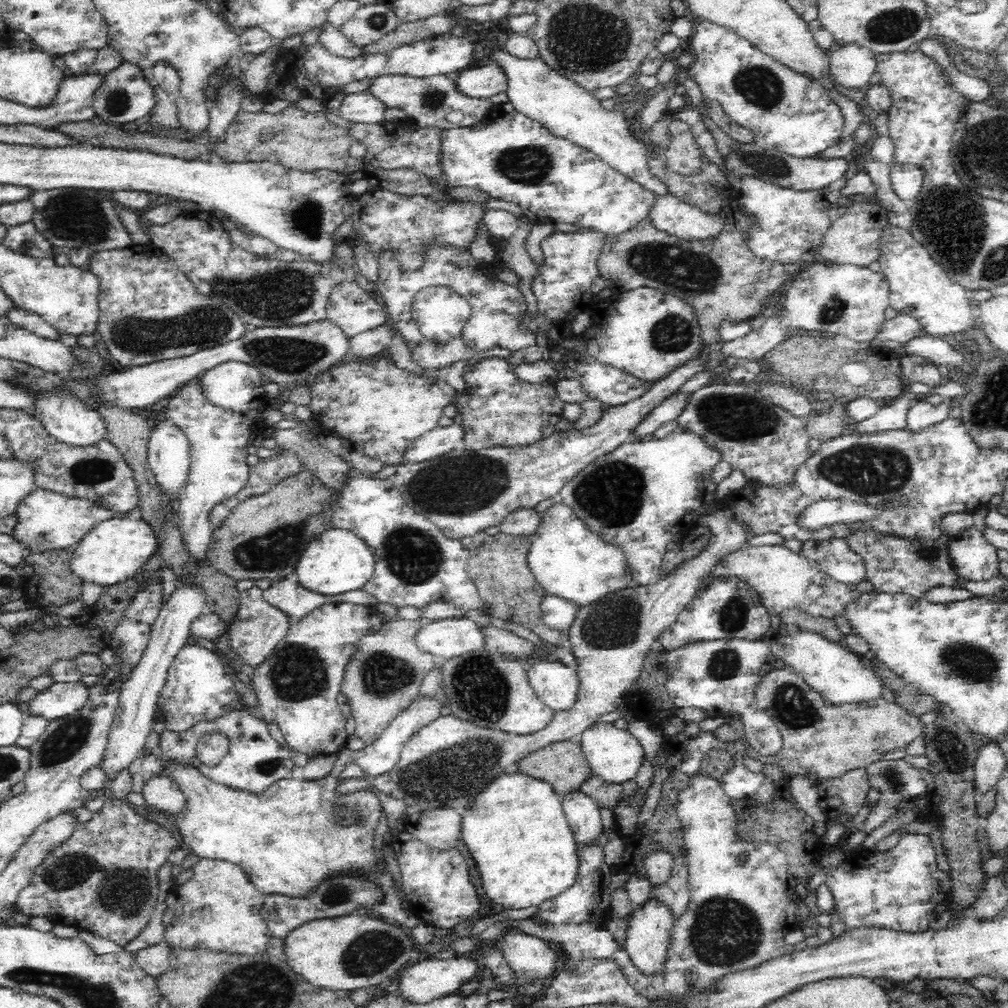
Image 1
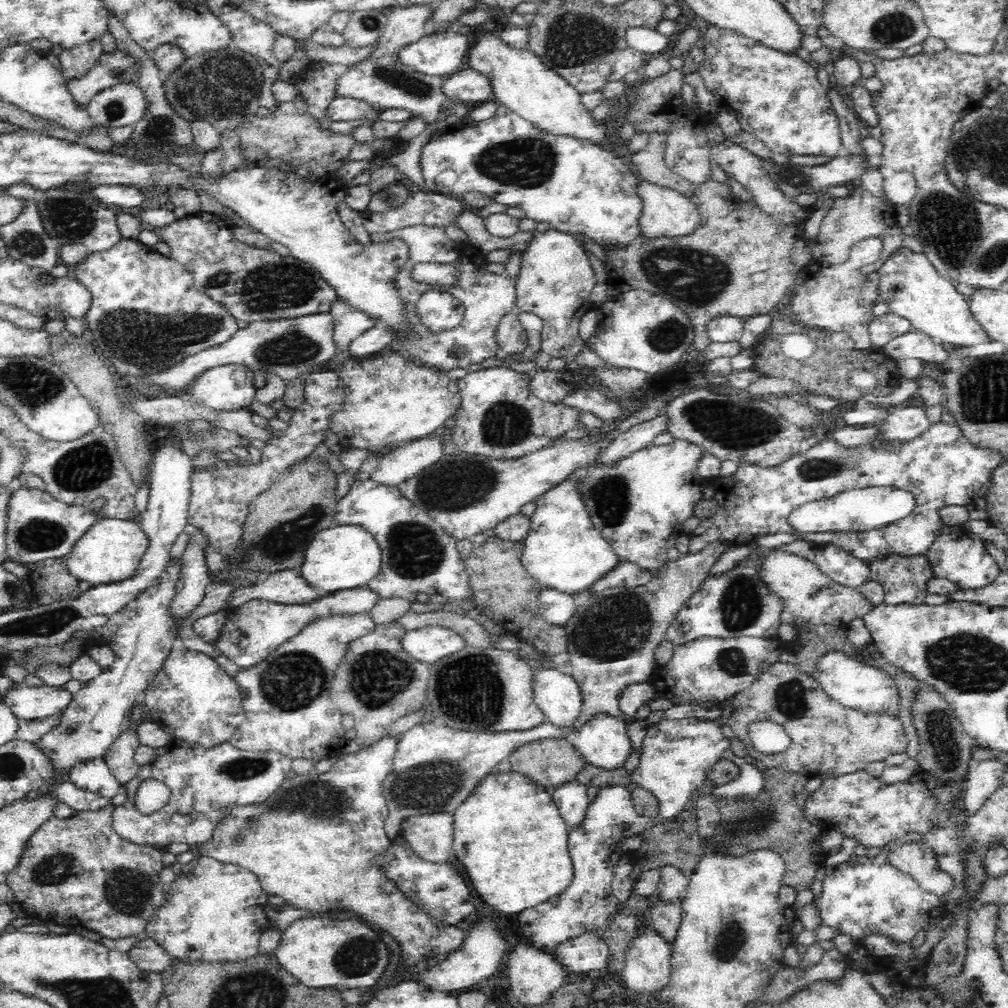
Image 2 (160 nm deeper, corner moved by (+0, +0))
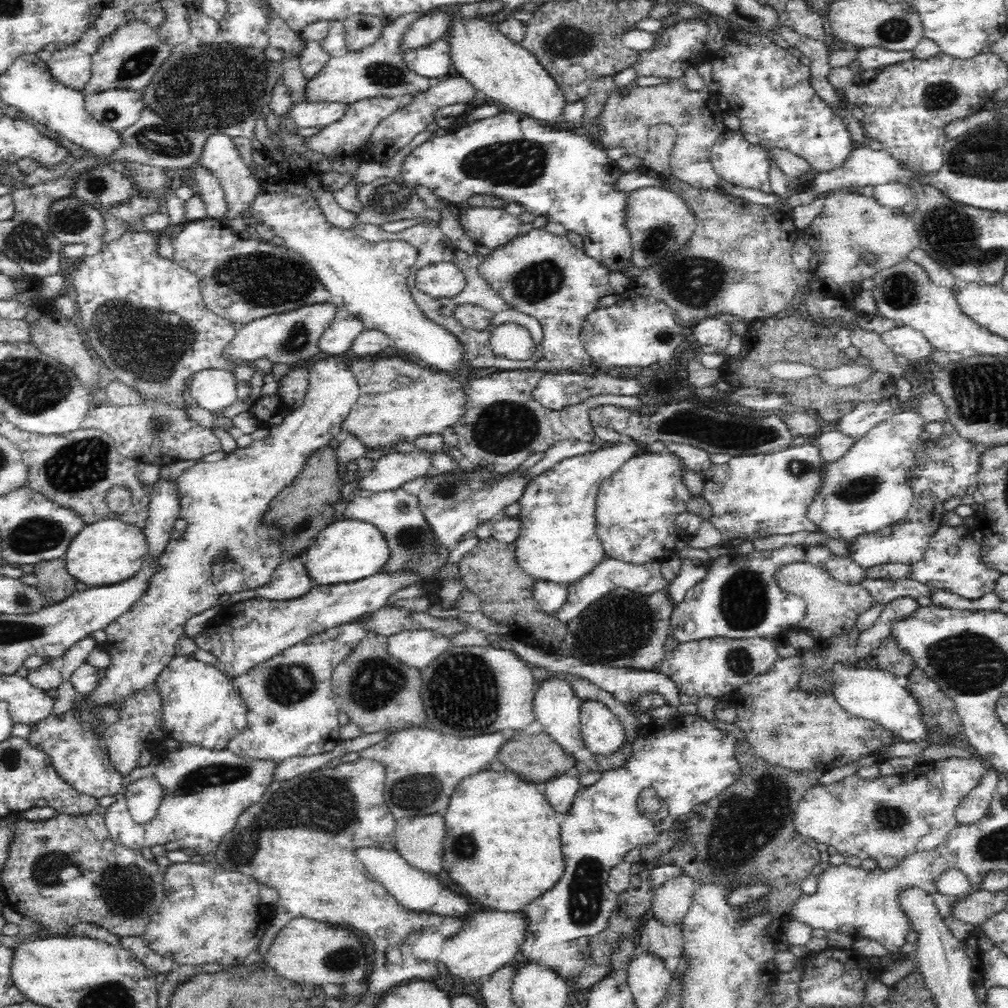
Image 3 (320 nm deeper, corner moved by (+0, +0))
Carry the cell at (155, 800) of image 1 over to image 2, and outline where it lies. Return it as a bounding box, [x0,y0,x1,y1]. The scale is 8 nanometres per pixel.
[112,737,292,846]

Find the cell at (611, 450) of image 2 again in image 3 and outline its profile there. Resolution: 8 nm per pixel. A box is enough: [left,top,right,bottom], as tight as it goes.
[514,437,643,586]

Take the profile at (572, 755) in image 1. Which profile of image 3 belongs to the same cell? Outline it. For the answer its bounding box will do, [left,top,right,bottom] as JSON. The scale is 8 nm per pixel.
[497,731,578,783]

